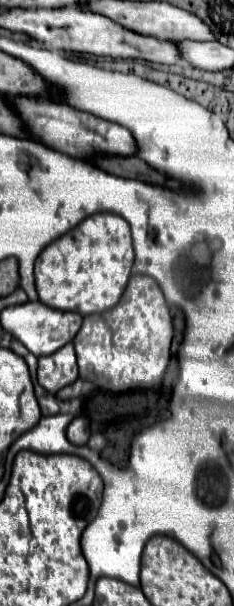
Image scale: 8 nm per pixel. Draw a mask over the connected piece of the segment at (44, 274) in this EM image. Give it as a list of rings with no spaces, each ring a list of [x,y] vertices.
[[[111,212],[87,216],[79,226],[53,240],[35,260],[39,300],[57,310],[75,310],[81,316],[113,308],[129,282],[133,266],[131,232],[125,218]]]

